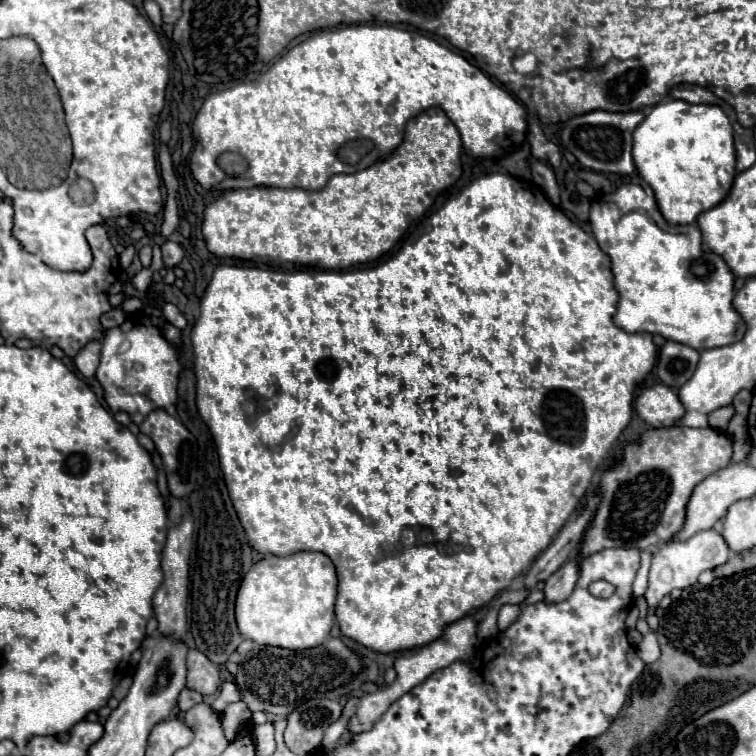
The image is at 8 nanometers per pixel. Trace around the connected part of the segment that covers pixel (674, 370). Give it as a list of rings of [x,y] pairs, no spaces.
[[[666,341],[666,345],[660,349],[656,373],[668,387],[680,389],[692,377],[692,371],[696,371],[698,361],[700,353],[696,349],[676,341]]]

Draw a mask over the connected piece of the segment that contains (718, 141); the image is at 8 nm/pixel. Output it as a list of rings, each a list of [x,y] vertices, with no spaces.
[[[680,99],[658,103],[634,131],[632,159],[640,177],[652,187],[664,219],[670,225],[694,223],[702,211],[712,209],[726,197],[734,181],[736,149],[732,139],[732,123],[718,105],[690,105]]]

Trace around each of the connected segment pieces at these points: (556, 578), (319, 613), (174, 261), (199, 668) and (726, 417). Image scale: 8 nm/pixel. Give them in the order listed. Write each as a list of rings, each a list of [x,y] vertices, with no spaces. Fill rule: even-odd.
[[[564,563],[546,583],[544,583],[544,601],[546,603],[560,603],[568,599],[580,575],[578,563]]]
[[[298,551],[288,557],[266,555],[252,565],[252,571],[244,575],[240,591],[236,595],[236,623],[244,639],[256,641],[258,645],[274,645],[284,649],[310,649],[320,645],[334,623],[334,601],[336,601],[336,571],[332,561],[324,553]]]
[[[166,241],[166,243],[162,245],[162,259],[164,259],[164,265],[166,265],[168,269],[176,267],[176,265],[182,261],[182,257],[184,257],[184,253],[182,253],[182,247],[180,247],[178,243]]]
[[[188,649],[188,677],[186,685],[202,695],[214,695],[220,685],[218,667],[200,651]]]
[[[730,405],[728,407],[718,407],[716,411],[712,411],[712,415],[708,415],[708,423],[710,423],[712,429],[724,431],[732,415],[734,415],[734,409]]]

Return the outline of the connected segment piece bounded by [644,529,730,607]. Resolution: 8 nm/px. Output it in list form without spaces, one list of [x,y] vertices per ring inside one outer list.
[[[708,529],[708,531],[700,531],[694,537],[690,537],[684,543],[666,543],[662,545],[654,559],[652,559],[652,567],[650,567],[650,581],[648,581],[648,591],[646,591],[646,603],[648,607],[658,607],[658,603],[662,601],[662,597],[670,595],[670,591],[674,587],[678,589],[686,589],[690,585],[694,585],[698,581],[698,575],[706,569],[714,569],[722,563],[728,561],[730,549],[724,543],[722,535],[716,529]]]

